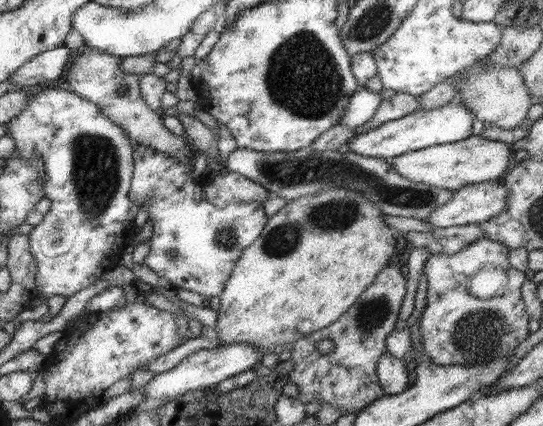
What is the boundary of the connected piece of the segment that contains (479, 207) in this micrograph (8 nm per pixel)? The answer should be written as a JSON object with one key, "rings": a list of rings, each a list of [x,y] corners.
{"rings":[[[500,181],[468,184],[456,190],[444,205],[431,211],[426,220],[434,228],[477,224],[499,214],[507,204],[507,195],[507,187]]]}

